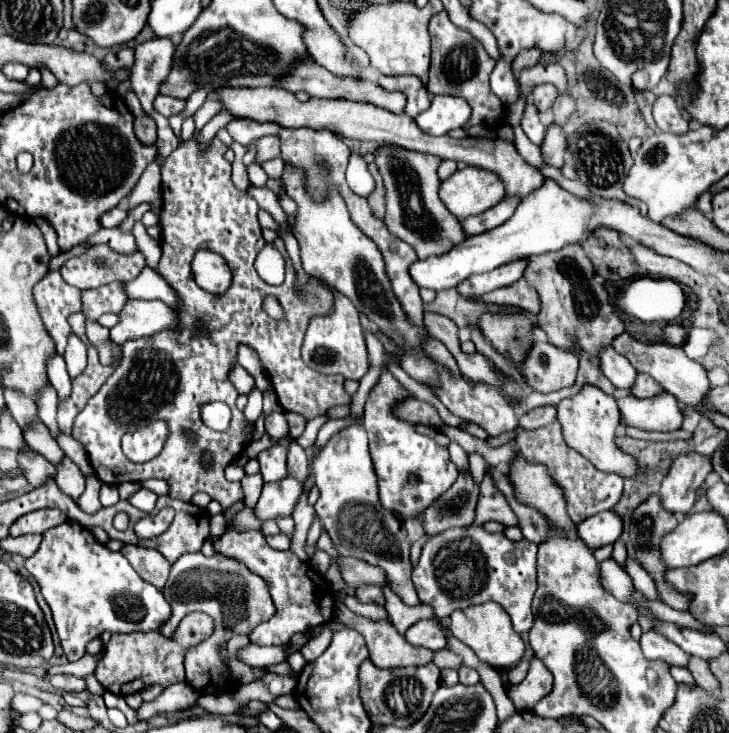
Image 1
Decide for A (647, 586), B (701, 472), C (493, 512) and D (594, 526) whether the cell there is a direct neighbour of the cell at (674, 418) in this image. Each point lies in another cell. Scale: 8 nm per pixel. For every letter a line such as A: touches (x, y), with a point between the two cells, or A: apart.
A: apart
B: apart
C: apart
D: apart

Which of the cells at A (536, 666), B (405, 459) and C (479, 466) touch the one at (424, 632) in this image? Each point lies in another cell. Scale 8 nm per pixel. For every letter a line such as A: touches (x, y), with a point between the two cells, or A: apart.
A: apart
B: apart
C: apart

